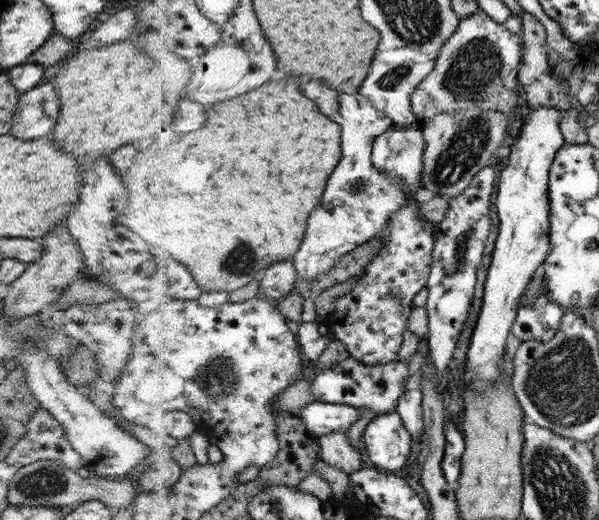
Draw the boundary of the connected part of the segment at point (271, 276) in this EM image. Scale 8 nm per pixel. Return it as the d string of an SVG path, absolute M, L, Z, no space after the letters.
M290 259L272 265L265 271L265 277L260 282L260 289L265 291L268 299L278 300L291 295L297 289L300 273L295 262Z

